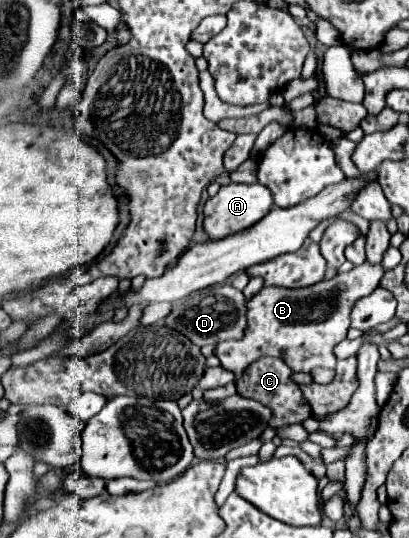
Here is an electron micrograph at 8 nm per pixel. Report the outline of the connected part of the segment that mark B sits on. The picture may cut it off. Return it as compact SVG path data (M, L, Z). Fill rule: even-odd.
M361 264L355 266L351 272L347 274L337 274L331 280L323 280L317 282L309 288L261 288L259 294L255 294L251 300L247 300L247 330L243 340L227 340L227 342L219 342L215 348L217 358L221 360L221 366L225 366L227 370L235 372L235 378L241 376L243 368L249 366L251 362L259 360L261 356L277 356L283 358L283 362L287 362L287 366L293 372L309 372L317 366L325 366L325 368L335 368L335 346L345 340L350 328L351 306L355 300L359 300L361 296L371 294L379 282L383 278L383 268L381 264L373 266L373 264ZM307 334L311 336L309 340L313 340L313 346L307 346Z

